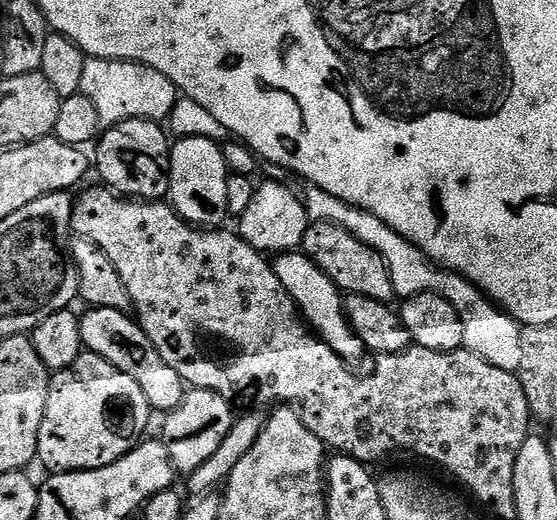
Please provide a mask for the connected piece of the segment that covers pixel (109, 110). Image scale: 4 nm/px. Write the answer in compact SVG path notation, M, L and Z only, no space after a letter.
M85 58L82 65L82 85L80 94L90 97L94 109L98 109L98 117L105 128L118 125L122 121L131 119L149 119L155 123L164 121L164 118L171 116L176 109L178 92L176 86L170 81L170 77L158 73L158 69L150 69L141 63L131 63L121 59L93 59Z

